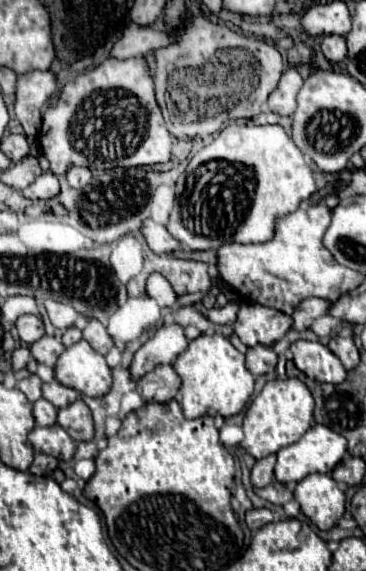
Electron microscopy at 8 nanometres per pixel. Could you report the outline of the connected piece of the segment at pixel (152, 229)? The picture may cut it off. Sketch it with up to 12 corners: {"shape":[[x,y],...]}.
{"shape":[[145,220],[141,234],[155,254],[179,250],[165,226]]}

